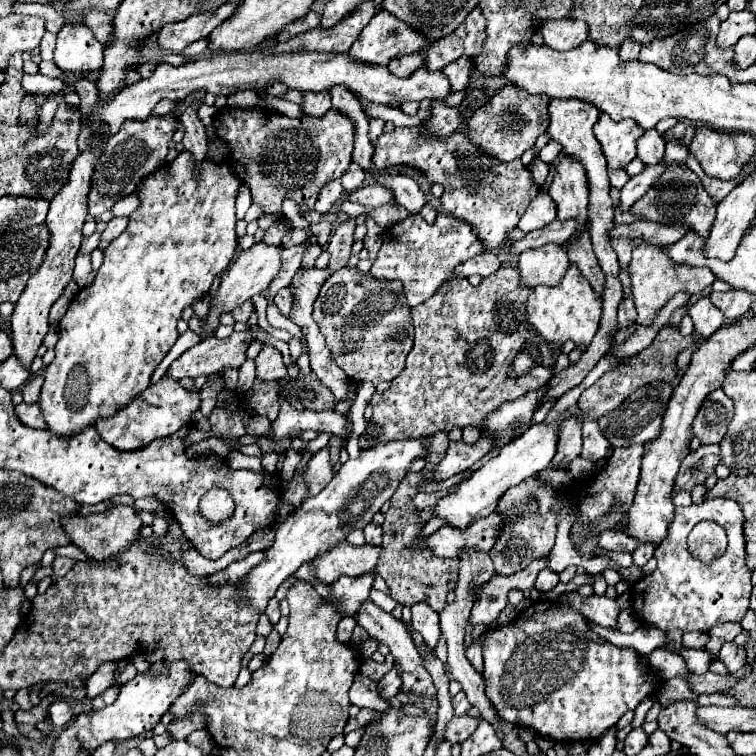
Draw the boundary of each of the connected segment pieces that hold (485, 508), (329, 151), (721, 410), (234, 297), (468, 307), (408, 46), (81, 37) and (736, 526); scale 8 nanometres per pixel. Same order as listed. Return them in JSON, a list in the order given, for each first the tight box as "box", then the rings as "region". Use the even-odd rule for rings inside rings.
[{"box":[432,405,580,529],"region":[[[574,405],[564,415],[560,415],[554,423],[550,423],[550,425],[544,425],[544,423],[532,425],[524,435],[520,435],[514,441],[510,441],[508,445],[504,445],[496,457],[486,461],[486,465],[482,465],[468,479],[460,481],[444,497],[438,499],[438,503],[432,507],[434,517],[446,519],[450,525],[454,525],[458,529],[464,529],[464,527],[472,525],[474,521],[478,521],[482,517],[488,517],[496,509],[496,503],[502,497],[502,493],[506,493],[512,485],[522,483],[526,477],[532,477],[532,475],[540,473],[542,469],[546,469],[550,465],[550,461],[556,455],[556,429],[558,429],[558,423],[568,413],[576,413],[580,417],[580,409]]]},{"box":[214,107,354,213],"region":[[[222,107],[214,117],[214,127],[230,147],[228,161],[236,175],[250,185],[252,201],[260,203],[266,213],[278,213],[284,197],[300,203],[300,211],[312,211],[324,183],[342,177],[352,163],[354,125],[340,111],[330,109],[320,119],[290,119],[270,109]]]},{"box":[692,389,734,445],"region":[[[722,389],[712,391],[704,399],[704,403],[692,423],[694,435],[700,439],[702,445],[720,443],[728,431],[732,413],[734,413],[732,399]]]},{"box":[204,241,284,333],"region":[[[260,241],[260,243],[254,243],[248,251],[242,251],[234,259],[234,263],[224,271],[222,283],[220,283],[220,289],[218,289],[218,295],[216,295],[216,303],[210,307],[210,317],[204,325],[204,329],[208,329],[208,333],[214,333],[214,329],[220,325],[218,315],[222,311],[232,311],[234,307],[238,307],[246,299],[266,291],[266,287],[272,283],[272,279],[278,275],[280,267],[282,267],[282,257],[280,257],[282,249],[284,249],[282,245],[268,245],[268,243]]]},{"box":[372,267,560,443],"region":[[[502,267],[498,269],[496,273],[492,273],[490,277],[482,279],[482,283],[478,287],[470,285],[468,279],[452,279],[448,281],[446,285],[442,285],[442,289],[438,289],[438,293],[434,297],[430,297],[428,301],[420,303],[418,307],[412,309],[412,323],[414,323],[414,329],[416,329],[416,335],[414,335],[414,347],[412,351],[408,353],[406,357],[406,365],[404,365],[404,371],[392,381],[390,389],[384,391],[384,401],[378,403],[374,407],[374,415],[372,415],[372,421],[380,427],[380,433],[378,433],[378,441],[380,443],[388,443],[388,441],[396,441],[396,439],[420,439],[420,437],[426,437],[426,435],[432,435],[436,431],[450,431],[452,427],[468,427],[468,425],[480,425],[480,421],[484,421],[484,417],[488,413],[492,413],[492,409],[500,409],[500,405],[504,405],[506,401],[514,401],[516,397],[522,397],[524,393],[530,393],[530,391],[536,391],[540,387],[544,387],[550,377],[552,377],[552,371],[554,371],[554,361],[556,357],[560,355],[560,347],[552,347],[548,345],[534,329],[532,325],[528,325],[528,319],[526,319],[526,301],[530,297],[532,289],[524,289],[524,285],[520,285],[520,273],[516,267]]]},{"box":[350,9,428,65],"region":[[[380,9],[354,41],[350,55],[364,63],[388,65],[388,61],[394,57],[408,55],[426,47],[428,41],[424,41],[416,29],[408,29],[404,21],[392,17],[392,13],[386,9]]]},{"box":[54,23,104,75],"region":[[[66,23],[58,33],[54,63],[62,71],[86,75],[88,71],[102,69],[104,45],[84,23]]]},{"box":[631,499,751,653],"region":[[[704,499],[702,505],[690,505],[690,507],[678,507],[674,511],[674,519],[672,525],[668,527],[668,535],[664,537],[664,543],[658,545],[654,557],[658,559],[658,567],[652,575],[646,575],[638,580],[632,587],[631,595],[633,597],[634,611],[638,613],[640,619],[650,625],[660,629],[666,637],[666,649],[672,653],[680,653],[682,651],[682,633],[684,631],[710,631],[714,625],[718,623],[726,623],[726,621],[738,621],[744,617],[744,611],[748,611],[748,599],[750,599],[751,572],[746,565],[746,541],[744,541],[744,515],[742,509],[736,501],[732,499]],[[698,521],[716,521],[726,529],[728,535],[728,549],[726,553],[712,563],[702,563],[698,559],[694,559],[688,553],[686,547],[686,537],[690,533],[690,529],[698,523]]]}]

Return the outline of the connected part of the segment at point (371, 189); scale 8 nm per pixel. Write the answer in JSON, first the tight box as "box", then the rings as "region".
{"box":[348,183,392,207],"region":[[[368,183],[368,185],[348,193],[348,199],[352,203],[360,203],[364,207],[380,207],[380,205],[386,205],[392,201],[392,193],[390,193],[390,189],[386,189],[382,185]]]}

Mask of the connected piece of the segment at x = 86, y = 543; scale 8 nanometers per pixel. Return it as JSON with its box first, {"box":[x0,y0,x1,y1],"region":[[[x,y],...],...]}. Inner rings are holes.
{"box":[62,505,142,561],"region":[[[116,505],[112,509],[92,513],[92,515],[82,515],[80,511],[76,511],[76,513],[70,513],[68,517],[62,517],[62,521],[64,521],[64,531],[68,533],[72,543],[78,545],[88,557],[98,561],[112,559],[120,551],[124,551],[140,535],[138,529],[142,527],[142,521],[136,515],[134,507],[128,507],[128,505]]]}

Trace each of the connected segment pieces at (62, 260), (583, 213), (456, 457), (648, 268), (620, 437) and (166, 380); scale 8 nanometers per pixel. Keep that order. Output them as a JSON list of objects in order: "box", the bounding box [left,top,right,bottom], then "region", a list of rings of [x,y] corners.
[{"box":[10,139,102,369],"region":[[[90,139],[90,149],[78,155],[78,159],[72,165],[68,183],[50,201],[50,211],[48,211],[48,217],[46,217],[46,225],[48,225],[48,231],[52,233],[52,241],[48,245],[48,253],[44,255],[44,261],[40,265],[40,269],[28,279],[28,285],[26,285],[24,293],[20,295],[20,299],[16,303],[16,309],[10,317],[10,323],[14,325],[14,329],[12,329],[14,353],[24,363],[26,369],[30,369],[30,363],[36,357],[36,351],[42,345],[44,335],[48,333],[48,311],[50,311],[50,307],[62,295],[64,287],[72,279],[74,257],[78,255],[80,241],[82,241],[82,225],[84,225],[86,215],[88,215],[86,197],[88,197],[88,191],[90,191],[90,177],[92,177],[92,171],[94,171],[96,157],[100,153],[102,153],[102,143]]]},{"box":[548,157,588,231],"region":[[[560,157],[554,167],[552,183],[548,187],[550,197],[558,205],[558,219],[576,217],[580,225],[576,231],[586,227],[588,219],[588,177],[584,177],[584,167],[572,157]]]},{"box":[434,433,494,481],"region":[[[482,433],[480,439],[474,445],[468,445],[462,439],[460,441],[450,441],[444,459],[434,469],[434,481],[442,481],[442,479],[448,479],[456,473],[466,471],[480,457],[490,453],[492,445],[494,445],[494,441],[492,441],[492,437],[488,437],[488,433]]]},{"box":[628,243,716,325],"region":[[[642,243],[634,249],[628,273],[630,273],[630,279],[632,279],[632,295],[634,295],[634,303],[636,303],[636,311],[638,311],[638,319],[636,319],[638,325],[652,325],[658,311],[678,291],[686,291],[686,293],[694,295],[694,293],[702,291],[704,287],[712,285],[712,281],[716,279],[710,269],[676,265],[672,259],[668,259],[668,255],[660,247],[654,247],[654,245],[648,245],[648,243]]]},{"box":[598,381,672,447],"region":[[[654,381],[652,385],[644,385],[644,387],[636,389],[618,409],[614,409],[612,413],[598,419],[600,431],[604,433],[604,437],[608,437],[608,441],[614,447],[628,447],[634,443],[644,445],[646,441],[656,439],[660,433],[660,419],[666,411],[666,403],[670,399],[670,391],[672,391],[672,385],[664,383],[664,381]]]},{"box":[94,375,200,451],"region":[[[164,375],[158,383],[148,385],[148,389],[140,393],[140,397],[134,397],[124,409],[120,409],[120,413],[112,417],[100,417],[100,421],[96,421],[94,427],[100,433],[100,437],[112,447],[132,451],[148,445],[152,439],[168,437],[178,429],[182,429],[184,425],[190,425],[192,413],[196,413],[198,409],[200,409],[200,391],[184,389],[176,379]]]}]

